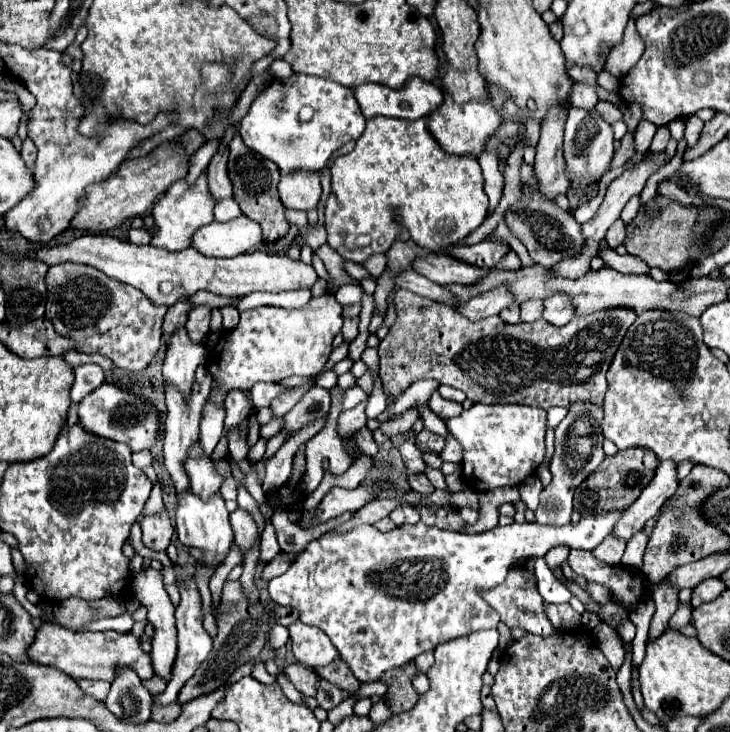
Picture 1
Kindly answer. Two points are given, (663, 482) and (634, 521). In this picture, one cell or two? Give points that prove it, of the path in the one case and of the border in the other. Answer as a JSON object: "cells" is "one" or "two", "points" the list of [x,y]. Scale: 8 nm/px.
{"cells":"one","points":[[645,501]]}

